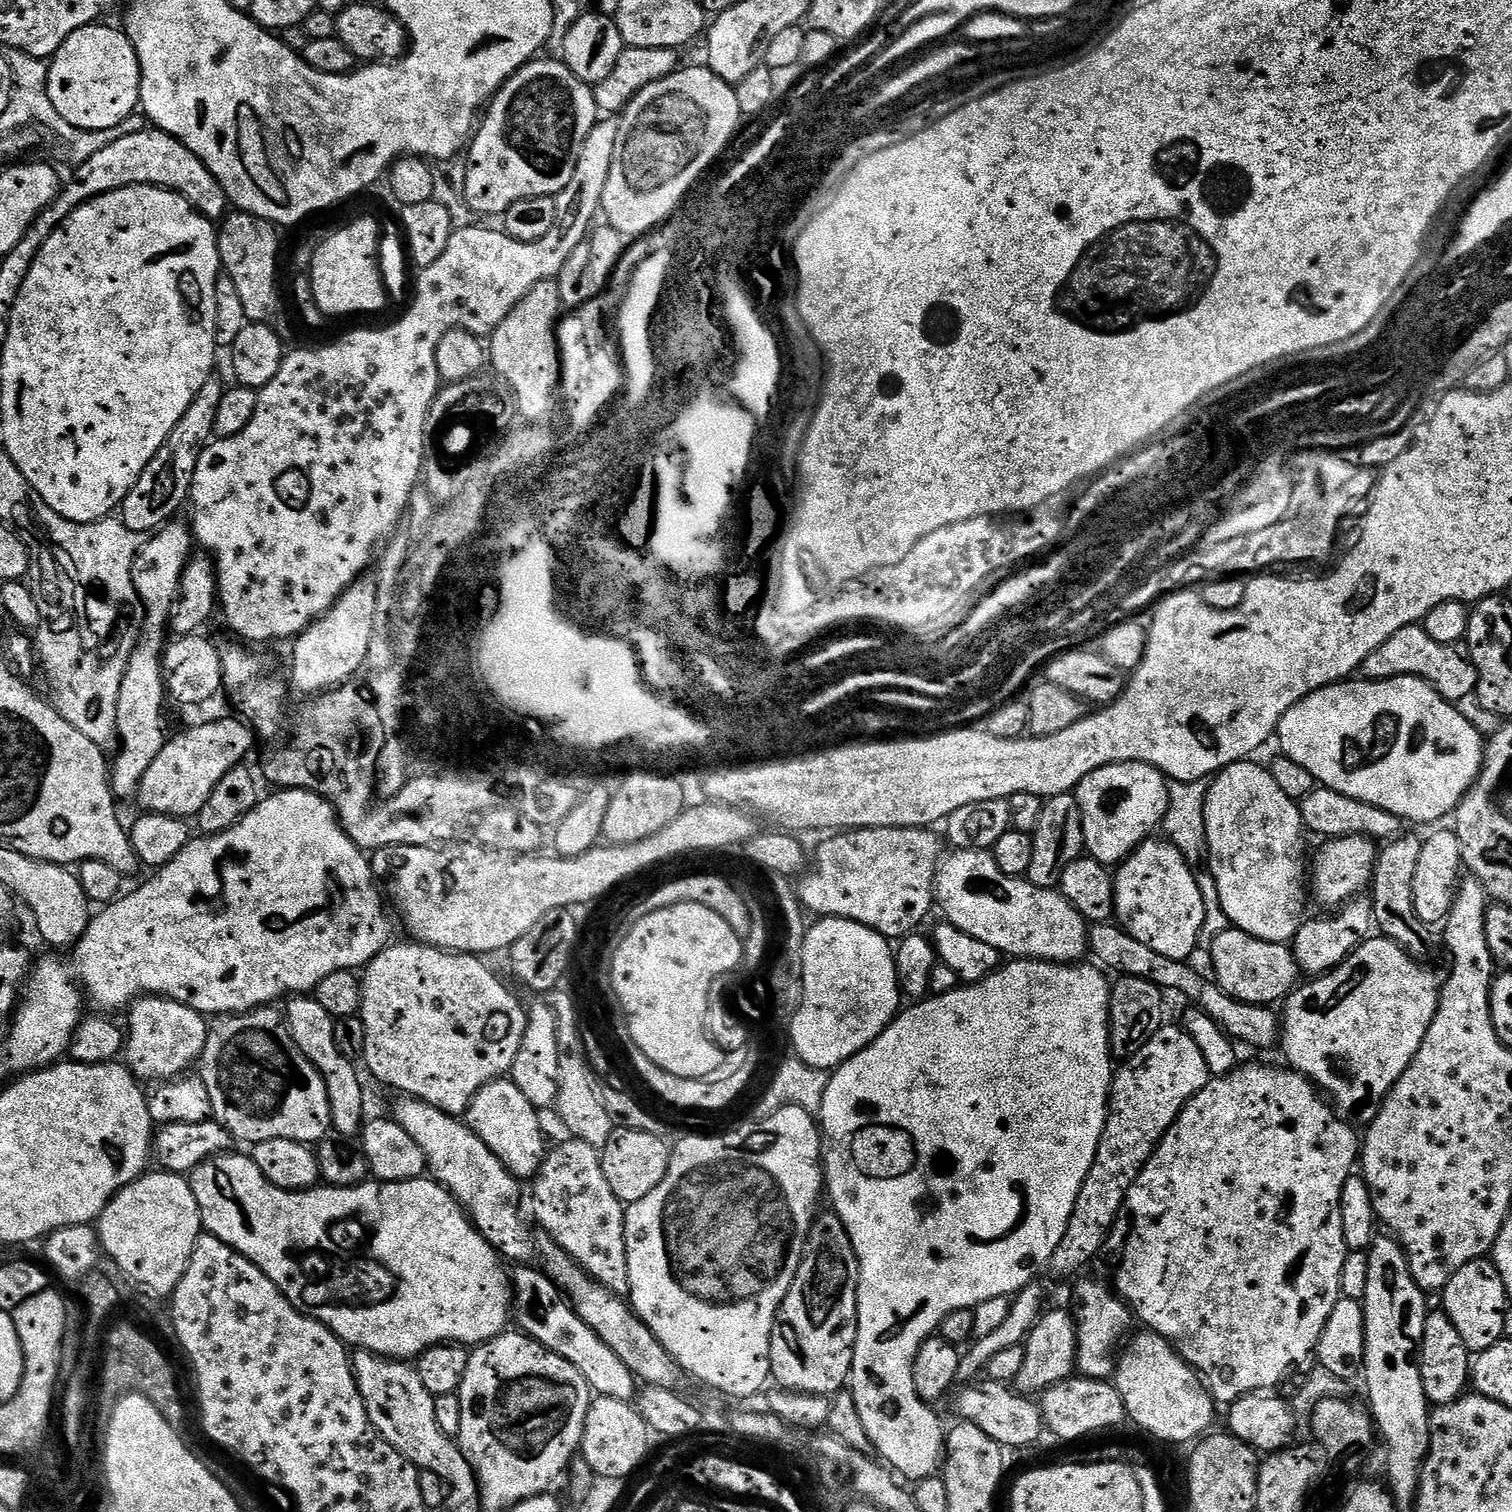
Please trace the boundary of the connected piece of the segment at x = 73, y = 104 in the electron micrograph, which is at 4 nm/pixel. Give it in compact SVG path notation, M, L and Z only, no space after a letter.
M104 22L87 24L74 30L50 57L50 101L63 119L83 131L109 130L140 108L138 54L128 33L116 28L107 28Z

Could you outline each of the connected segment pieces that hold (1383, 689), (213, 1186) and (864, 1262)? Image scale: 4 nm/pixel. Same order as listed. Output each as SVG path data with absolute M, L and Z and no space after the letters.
M1399 676L1393 680L1365 680L1363 678L1349 678L1339 684L1328 684L1325 688L1319 688L1314 690L1306 698L1302 698L1294 706L1290 706L1290 710L1286 710L1286 714L1280 720L1280 726L1278 729L1278 740L1280 736L1280 749L1279 751L1285 756L1289 756L1294 762L1298 762L1298 766L1302 766L1306 770L1310 770L1310 774L1316 780L1317 785L1334 790L1338 794L1346 794L1346 798L1354 798L1358 802L1366 802L1370 806L1378 806L1382 810L1386 810L1390 814L1400 817L1401 821L1408 822L1408 820L1413 820L1416 824L1432 824L1435 820L1440 820L1443 816L1451 817L1456 811L1462 801L1464 801L1464 796L1472 788L1472 783L1475 782L1480 776L1480 767L1484 764L1484 749L1486 747L1485 737L1480 737L1480 732L1459 712L1457 705L1455 703L1444 700L1436 691L1431 688L1431 686L1426 683L1425 680L1420 680L1417 676Z
M232 1155L214 1156L210 1160L205 1160L190 1174L192 1193L200 1207L200 1223L203 1231L226 1242L226 1246L230 1246L235 1252L241 1252L246 1259L254 1262L254 1266L258 1266L258 1270L262 1270L262 1274L266 1274L266 1278L270 1278L270 1282L278 1286L280 1293L300 1313L327 1326L339 1340L344 1341L345 1345L356 1350L364 1349L368 1352L376 1352L380 1356L408 1362L436 1344L449 1342L465 1346L485 1344L487 1340L501 1335L509 1327L510 1276L507 1271L504 1273L504 1268L500 1265L502 1263L500 1253L490 1242L486 1242L486 1238L468 1219L468 1213L457 1204L451 1192L441 1184L437 1184L435 1180L421 1178L395 1182L365 1182L349 1188L317 1186L302 1192L288 1192L285 1188L270 1183L258 1170L251 1155Z
M1009 959L1007 962L1001 963L995 972L989 974L979 984L957 986L953 992L921 999L919 1002L913 1003L916 1004L913 1008L905 1007L873 1044L863 1048L857 1056L851 1056L845 1064L841 1064L828 1077L826 1094L822 1098L822 1106L818 1113L818 1127L822 1133L822 1180L826 1185L827 1199L828 1196L832 1199L832 1204L830 1204L831 1211L835 1212L837 1218L846 1226L846 1230L850 1234L850 1242L856 1251L856 1259L860 1261L860 1276L856 1280L856 1345L854 1346L854 1358L852 1359L850 1391L854 1402L858 1406L858 1414L862 1414L862 1426L866 1426L866 1434L872 1440L873 1449L877 1453L880 1451L881 1457L879 1456L879 1459L889 1469L899 1473L900 1476L901 1474L909 1476L909 1481L921 1480L937 1471L938 1465L942 1460L942 1449L946 1443L946 1432L943 1427L940 1429L939 1418L932 1413L933 1409L925 1404L914 1386L914 1362L916 1361L918 1350L933 1336L939 1329L940 1323L954 1310L962 1310L963 1308L974 1310L982 1302L986 1302L990 1298L998 1298L999 1296L1011 1297L1039 1277L1036 1275L1039 1274L1040 1267L1043 1264L1045 1267L1051 1261L1052 1255L1058 1250L1058 1246L1066 1234L1066 1226L1070 1222L1070 1214L1074 1210L1074 1202L1078 1198L1078 1194L1082 1190L1082 1186L1096 1161L1096 1151L1104 1133L1104 1124L1108 1120L1108 1098L1112 1090L1112 1077L1114 1075L1114 1057L1112 1055L1112 1047L1108 1041L1110 980L1103 976L1105 973L1099 967L1096 968L1091 968L1088 962L1052 964L1049 960Z

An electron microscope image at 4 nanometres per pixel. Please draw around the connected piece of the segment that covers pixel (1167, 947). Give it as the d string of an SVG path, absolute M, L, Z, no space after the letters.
M1156 839L1145 840L1123 864L1115 869L1116 911L1114 916L1125 932L1138 938L1142 946L1150 946L1154 954L1162 954L1162 958L1171 960L1187 961L1188 955L1195 950L1196 943L1200 940L1200 932L1205 931L1206 906L1202 898L1202 890L1198 890L1193 865L1189 864L1183 854L1167 839Z

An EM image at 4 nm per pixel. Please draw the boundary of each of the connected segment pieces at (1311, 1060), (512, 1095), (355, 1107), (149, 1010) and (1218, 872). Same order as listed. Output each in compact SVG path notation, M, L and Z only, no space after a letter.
M1369 938L1337 968L1304 982L1308 984L1301 983L1287 997L1284 1016L1282 1012L1282 1048L1284 1044L1287 1063L1330 1097L1341 1121L1357 1120L1361 1126L1371 1124L1398 1078L1402 1078L1410 1066L1414 1054L1418 1054L1422 1038L1426 1038L1426 1030L1436 1013L1442 987L1438 976L1436 980L1435 974L1420 964L1423 963L1417 962L1392 940Z
M501 1078L490 1081L485 1088L478 1090L468 1105L466 1123L475 1136L490 1146L493 1154L512 1171L517 1180L528 1182L540 1169L546 1151L544 1136L540 1133L540 1116L541 1113L530 1102L530 1098L518 1090L511 1078Z
M308 994L293 995L284 1006L285 1008L282 1008L284 1026L288 1030L292 1044L316 1069L316 1074L323 1083L324 1094L328 1098L328 1115L332 1118L335 1135L340 1138L359 1137L362 1125L366 1120L366 1115L364 1116L364 1088L360 1085L359 1074L356 1073L357 1065L342 1058L337 1044L334 1043L336 1020L326 1014L326 1010L322 1010L322 1006L316 999Z
M145 996L132 1001L127 1009L128 1028L126 1024L126 1059L127 1067L131 1068L137 1081L152 1080L151 1082L167 1082L183 1076L189 1071L188 1068L199 1061L206 1046L208 1037L209 1021L201 1013L196 1012L190 1006L182 1002L166 1000L162 996Z
M1237 762L1220 769L1215 773L1214 779L1208 785L1208 797L1206 798L1206 870L1214 878L1214 882L1218 886L1218 898L1220 899L1220 910L1224 914L1224 919L1233 928L1240 928L1246 934L1250 934L1259 940L1266 942L1274 942L1275 944L1288 944L1296 936L1296 931L1306 919L1304 913L1304 903L1309 903L1310 896L1306 891L1306 860L1304 864L1304 836L1306 837L1306 829L1304 819L1300 813L1300 805L1295 800L1286 798L1286 794L1282 794L1282 790L1278 786L1278 782L1274 782L1271 771L1267 767L1259 768L1253 762Z

